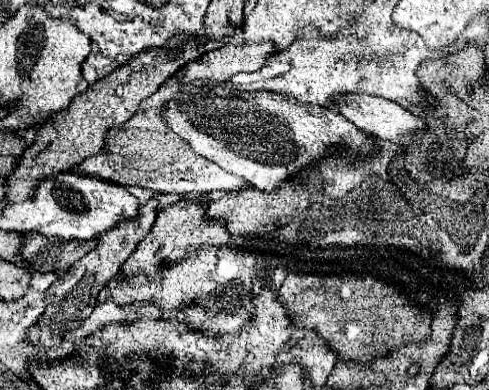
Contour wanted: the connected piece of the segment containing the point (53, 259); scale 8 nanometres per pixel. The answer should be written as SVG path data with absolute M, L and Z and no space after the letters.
M25 233L21 239L21 255L31 269L43 273L63 273L75 261L85 257L95 249L97 239L93 241L57 241L55 237L41 237L39 233Z

